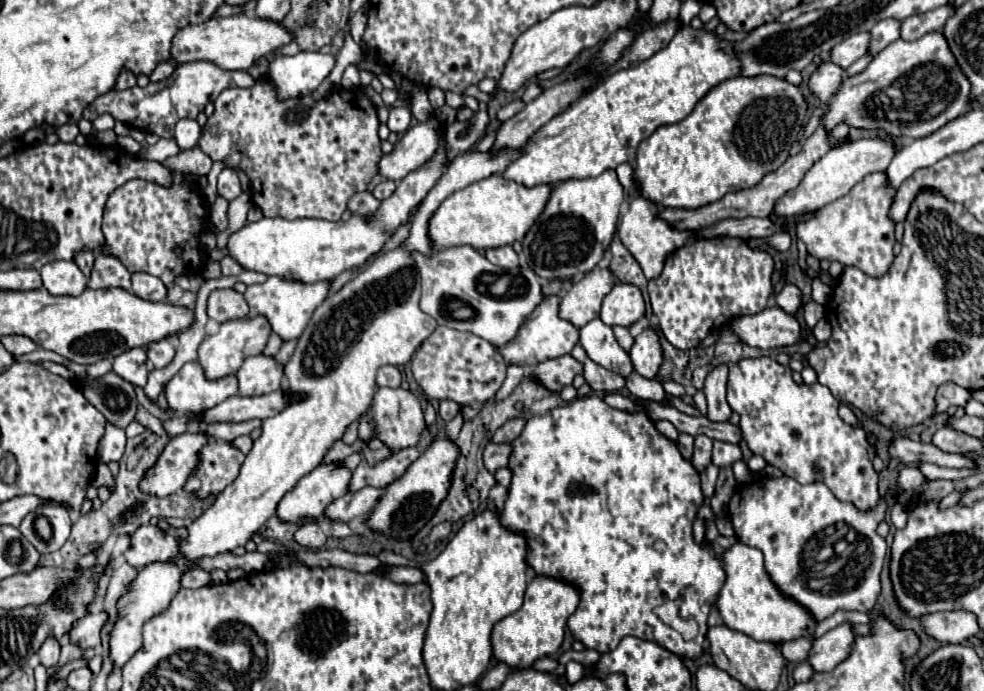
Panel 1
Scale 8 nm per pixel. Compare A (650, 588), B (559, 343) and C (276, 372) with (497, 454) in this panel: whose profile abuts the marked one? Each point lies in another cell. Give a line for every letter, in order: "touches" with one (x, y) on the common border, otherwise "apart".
A: touches (510, 454)
B: apart
C: apart

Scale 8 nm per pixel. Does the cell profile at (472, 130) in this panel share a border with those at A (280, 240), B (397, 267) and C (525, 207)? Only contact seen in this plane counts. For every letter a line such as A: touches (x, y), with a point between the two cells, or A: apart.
A: touches (444, 156)
B: touches (459, 155)
C: apart

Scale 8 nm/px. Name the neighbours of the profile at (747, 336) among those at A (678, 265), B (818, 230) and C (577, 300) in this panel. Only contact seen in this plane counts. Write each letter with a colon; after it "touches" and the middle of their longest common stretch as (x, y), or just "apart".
A: touches (749, 314)
B: apart
C: apart

